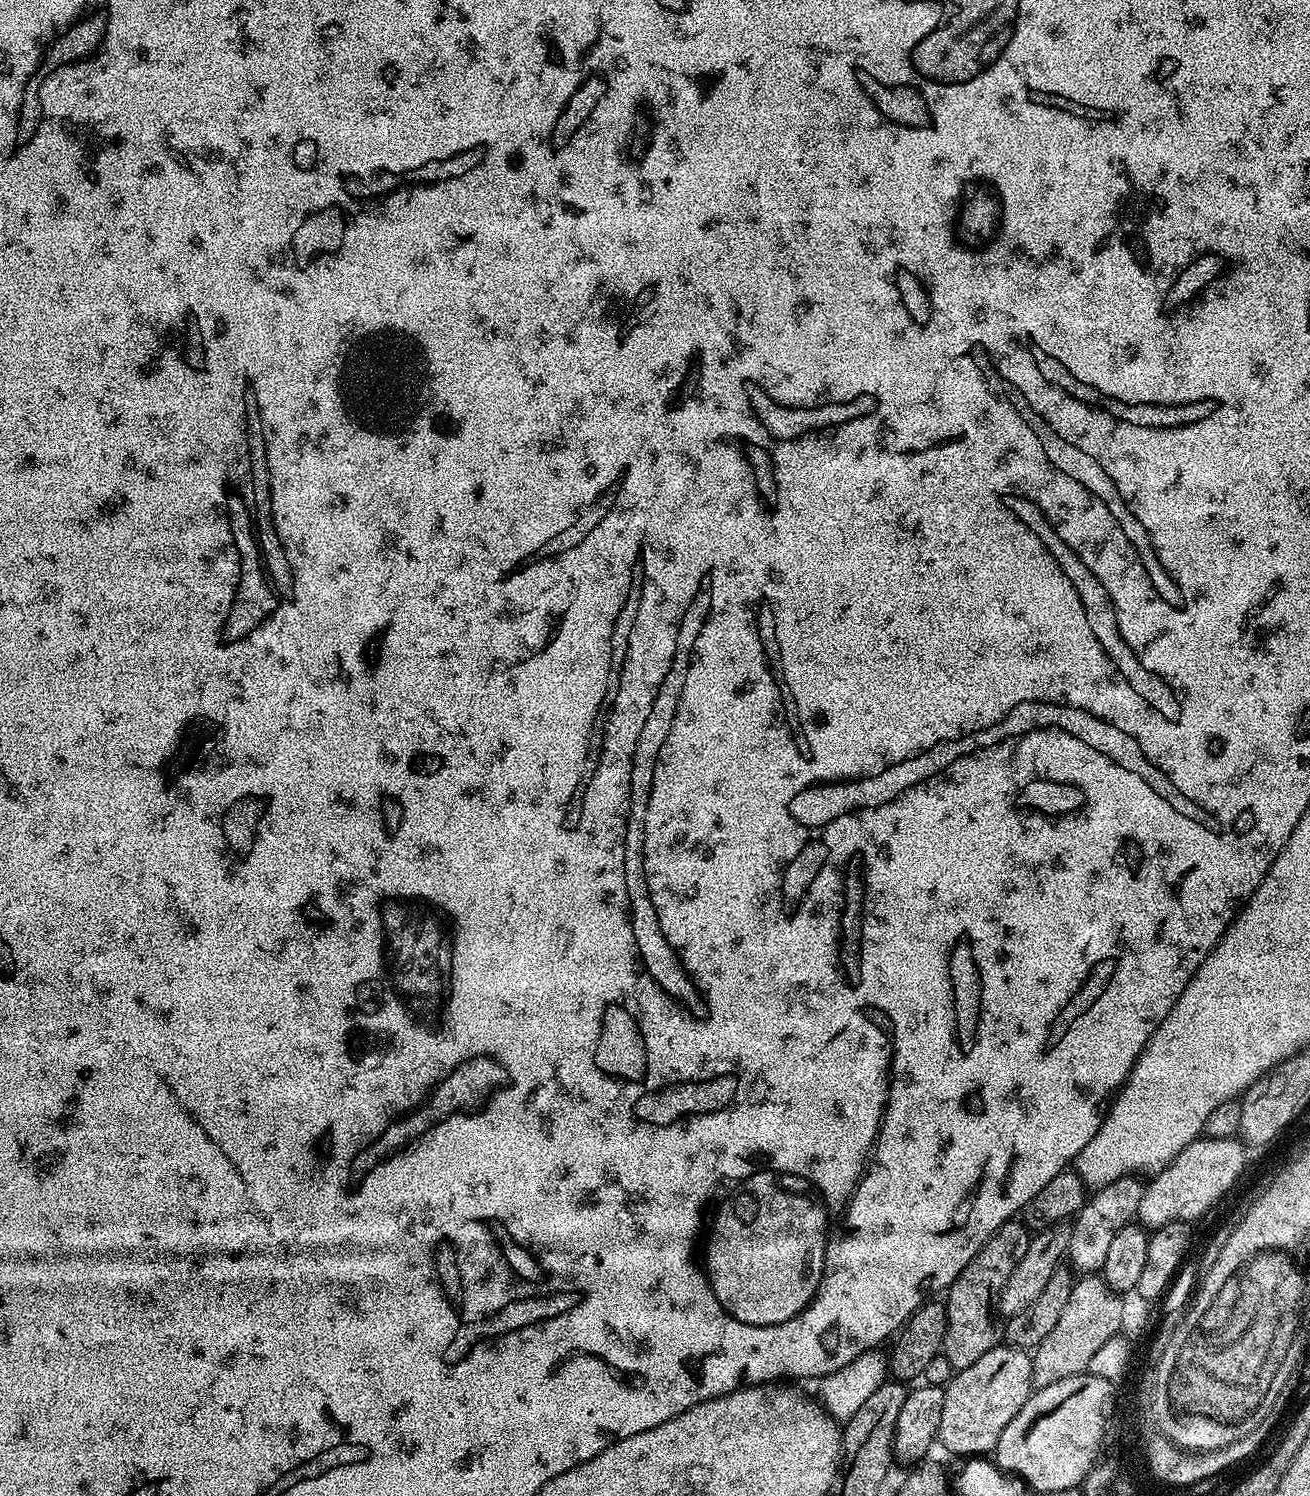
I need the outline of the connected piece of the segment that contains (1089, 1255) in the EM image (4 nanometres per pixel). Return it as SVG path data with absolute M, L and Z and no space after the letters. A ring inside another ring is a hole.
M1129 1174L1110 1182L1105 1188L1095 1189L1085 1199L1080 1213L1071 1221L1072 1233L1067 1259L1075 1269L1081 1268L1081 1273L1092 1274L1100 1270L1106 1262L1110 1242L1123 1227L1131 1225L1137 1219L1136 1211L1142 1202L1145 1186L1145 1181L1138 1179L1140 1178Z

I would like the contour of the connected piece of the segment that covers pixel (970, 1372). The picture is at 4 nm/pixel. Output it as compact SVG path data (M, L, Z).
M997 1346L986 1350L974 1366L959 1369L944 1388L939 1443L961 1458L991 1453L1002 1430L1010 1426L1010 1418L1022 1410L1033 1391L1032 1357L1025 1349Z

